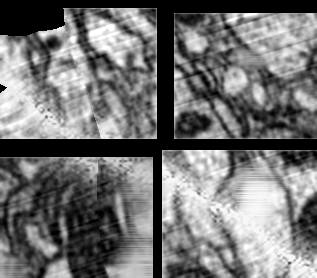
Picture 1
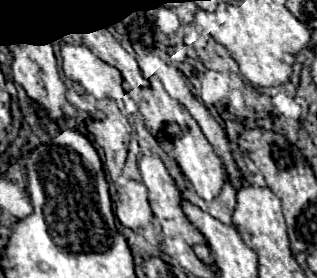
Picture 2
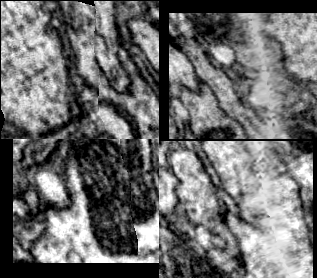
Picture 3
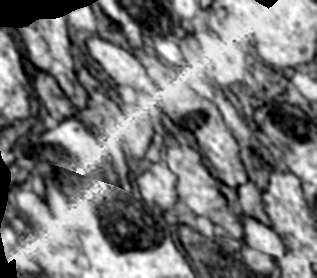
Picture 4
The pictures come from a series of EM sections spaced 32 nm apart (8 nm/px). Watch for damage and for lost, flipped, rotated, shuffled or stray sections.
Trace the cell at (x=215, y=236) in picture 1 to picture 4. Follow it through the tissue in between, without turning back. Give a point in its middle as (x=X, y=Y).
(x=199, y=189)

